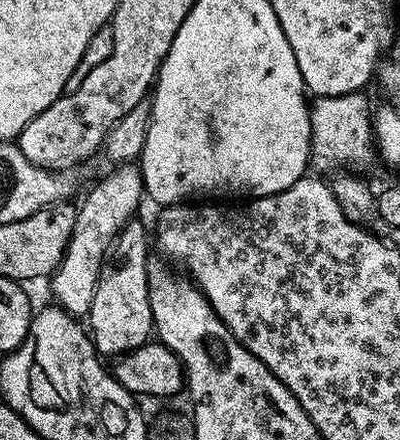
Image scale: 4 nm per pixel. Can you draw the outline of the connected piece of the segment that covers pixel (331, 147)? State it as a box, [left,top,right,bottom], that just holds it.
[310,92,376,169]

